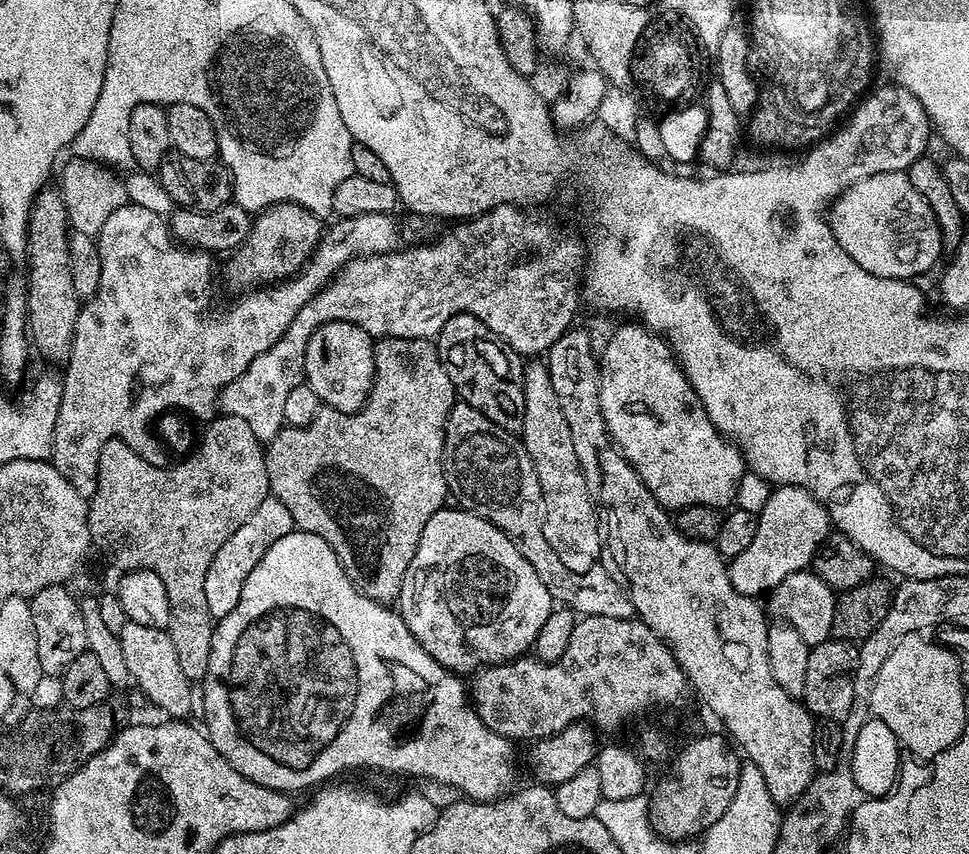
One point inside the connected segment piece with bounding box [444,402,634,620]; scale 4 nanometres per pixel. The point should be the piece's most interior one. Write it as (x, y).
(488, 470)

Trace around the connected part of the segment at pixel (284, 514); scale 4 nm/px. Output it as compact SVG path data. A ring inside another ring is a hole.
M269 494L258 510L222 542L218 549L218 554L214 554L214 562L210 562L210 570L206 570L206 606L210 606L210 614L213 621L226 618L234 606L238 606L238 598L242 598L242 586L246 586L246 578L250 578L250 570L262 562L262 554L278 542L278 538L286 538L286 534L297 531L294 518L290 518L290 510L286 510L283 502L278 502L278 498Z

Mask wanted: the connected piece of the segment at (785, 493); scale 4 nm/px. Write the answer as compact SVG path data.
M789 484L773 487L771 491L764 505L758 508L756 533L750 546L727 561L734 590L753 598L760 598L763 592L771 593L773 588L785 583L794 571L807 569L820 545L830 535L828 510L809 492Z

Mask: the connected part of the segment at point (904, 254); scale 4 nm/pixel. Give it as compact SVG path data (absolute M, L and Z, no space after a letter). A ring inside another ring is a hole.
M904 170L879 172L862 178L856 184L851 184L846 191L837 196L830 205L826 216L828 225L832 227L834 238L862 270L870 270L878 279L915 281L915 276L928 272L940 260L940 251L946 248L938 222L934 218L934 210L926 206L926 198L914 190L908 181L908 173Z

